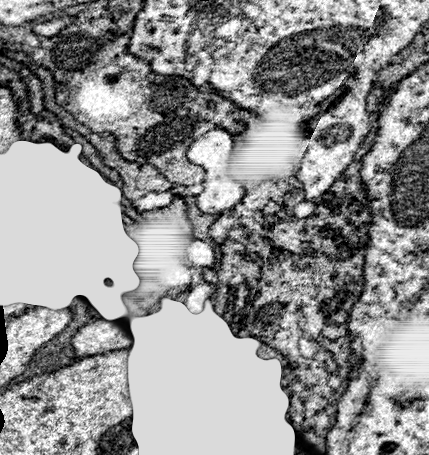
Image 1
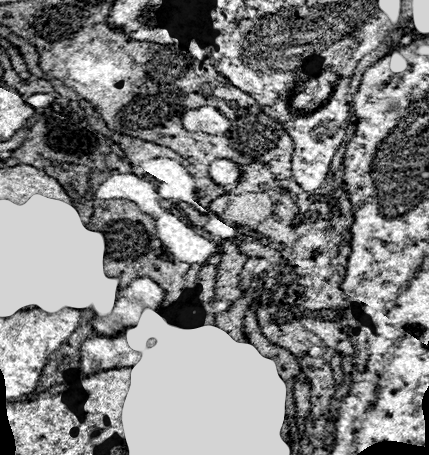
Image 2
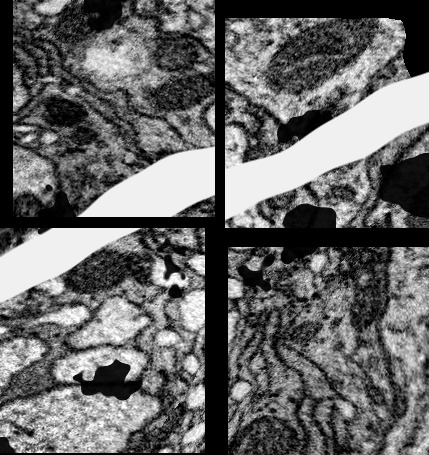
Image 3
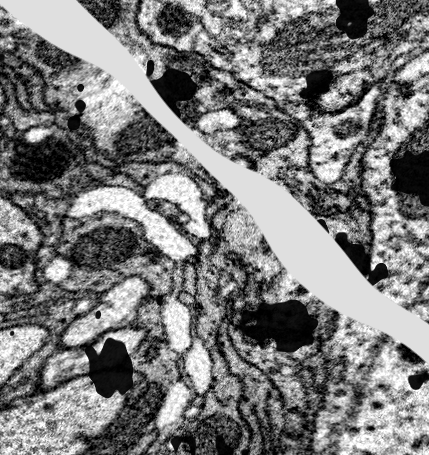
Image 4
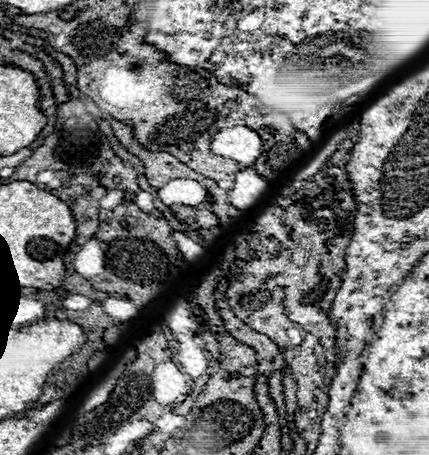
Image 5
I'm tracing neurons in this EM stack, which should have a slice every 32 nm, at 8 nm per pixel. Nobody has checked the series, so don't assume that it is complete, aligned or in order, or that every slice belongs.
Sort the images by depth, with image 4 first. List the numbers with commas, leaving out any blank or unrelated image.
4, 2, 5, 1, 3

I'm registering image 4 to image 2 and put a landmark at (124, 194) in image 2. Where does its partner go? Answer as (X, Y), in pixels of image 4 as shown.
(102, 207)

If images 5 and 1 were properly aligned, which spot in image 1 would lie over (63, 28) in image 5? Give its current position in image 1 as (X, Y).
(43, 41)

